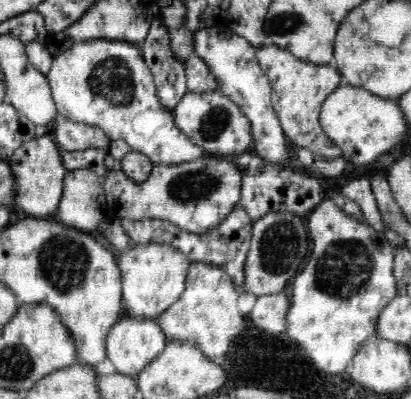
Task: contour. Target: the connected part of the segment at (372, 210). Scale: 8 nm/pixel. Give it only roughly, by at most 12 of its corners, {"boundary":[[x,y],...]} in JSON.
{"boundary":[[355,177],[338,192],[358,203],[366,221],[384,228],[367,178]]}

